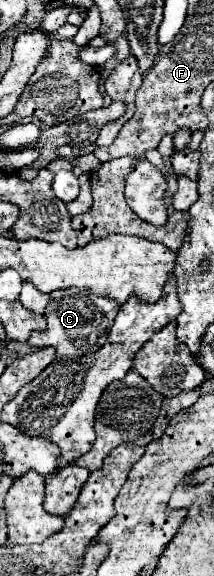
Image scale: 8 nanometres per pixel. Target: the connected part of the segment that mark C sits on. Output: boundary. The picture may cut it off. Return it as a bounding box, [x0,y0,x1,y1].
[28,288,120,356]

